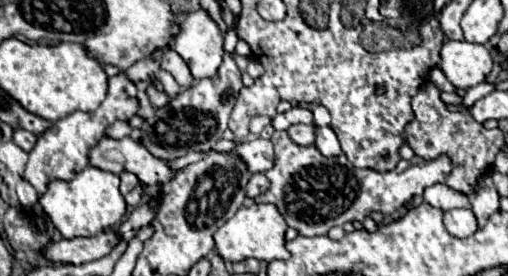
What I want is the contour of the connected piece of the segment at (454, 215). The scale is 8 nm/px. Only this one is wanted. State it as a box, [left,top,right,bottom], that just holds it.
[444,210,476,238]

